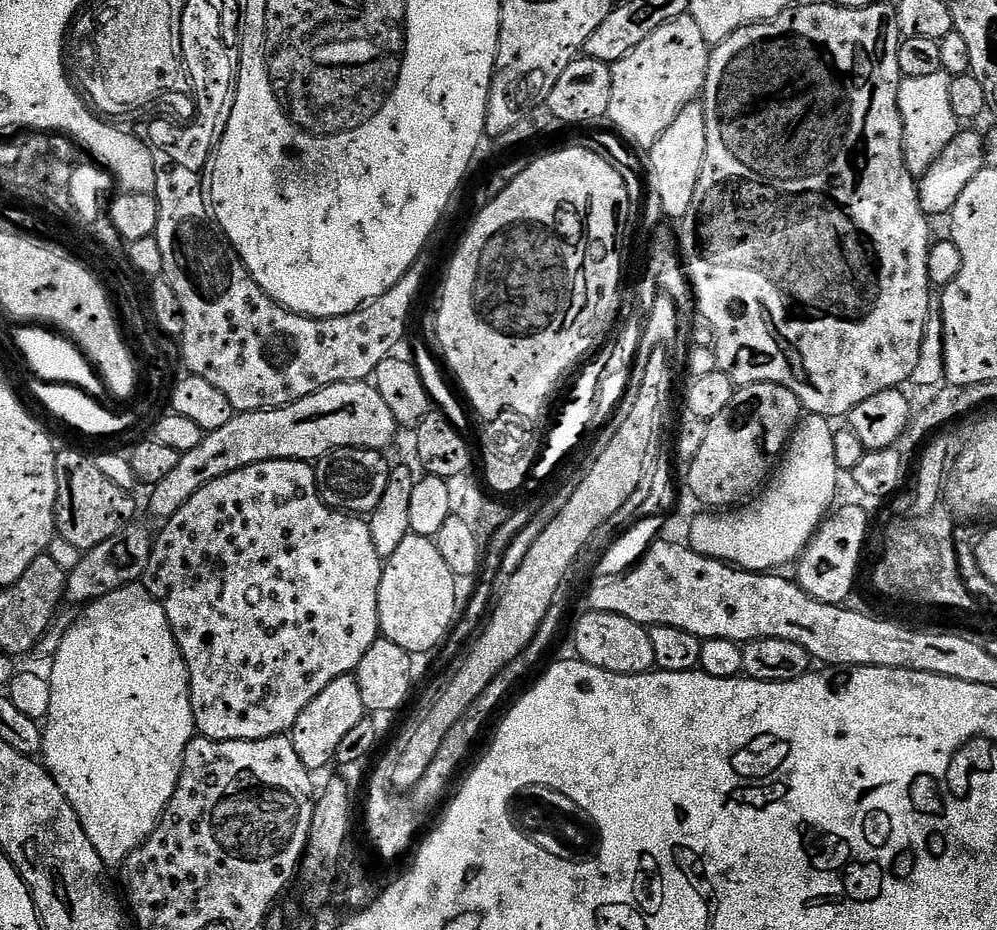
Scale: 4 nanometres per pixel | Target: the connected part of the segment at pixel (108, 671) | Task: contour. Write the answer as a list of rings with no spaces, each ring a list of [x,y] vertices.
[[[133,582],[125,588],[114,590],[100,600],[91,601],[81,612],[84,613],[69,626],[68,633],[61,638],[60,645],[56,648],[56,657],[52,660],[52,672],[47,673],[50,686],[50,710],[42,724],[44,741],[40,752],[42,763],[51,774],[53,782],[60,787],[62,794],[70,802],[70,806],[74,806],[74,814],[78,814],[78,822],[82,830],[86,830],[86,838],[90,838],[90,846],[98,850],[100,861],[106,866],[112,866],[112,864],[119,866],[155,830],[156,824],[162,818],[178,786],[186,746],[197,735],[192,713],[192,695],[188,685],[188,664],[182,658],[178,642],[170,630],[170,622],[166,618],[163,603],[154,599],[143,583]]]

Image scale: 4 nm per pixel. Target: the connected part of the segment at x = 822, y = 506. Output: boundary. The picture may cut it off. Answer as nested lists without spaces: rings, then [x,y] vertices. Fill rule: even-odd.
[[[805,415],[796,425],[796,431],[788,439],[779,457],[778,467],[771,479],[767,481],[763,491],[751,502],[735,510],[728,510],[723,514],[708,514],[712,516],[698,518],[696,516],[690,526],[688,544],[698,554],[715,560],[723,560],[724,563],[743,568],[746,572],[772,572],[783,569],[780,568],[783,564],[790,563],[792,559],[793,563],[803,553],[813,536],[816,535],[817,528],[829,515],[833,507],[832,499],[836,496],[836,475],[838,475],[838,469],[834,458],[833,421],[827,416]]]

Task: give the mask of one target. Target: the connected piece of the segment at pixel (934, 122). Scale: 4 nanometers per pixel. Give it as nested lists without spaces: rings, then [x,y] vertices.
[[[943,70],[920,79],[903,79],[899,88],[899,112],[903,118],[903,160],[906,162],[907,169],[912,176],[921,177],[924,175],[929,166],[937,160],[938,154],[946,148],[958,131],[960,122],[956,119],[950,105],[949,82],[951,76]]]

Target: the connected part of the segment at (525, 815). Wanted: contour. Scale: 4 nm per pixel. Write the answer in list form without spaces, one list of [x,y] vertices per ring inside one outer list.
[[[530,786],[518,793],[508,805],[508,815],[512,824],[534,846],[562,858],[566,862],[579,864],[582,860],[592,859],[598,848],[598,833],[592,819],[576,804],[566,798],[566,794],[555,792],[546,786]]]

